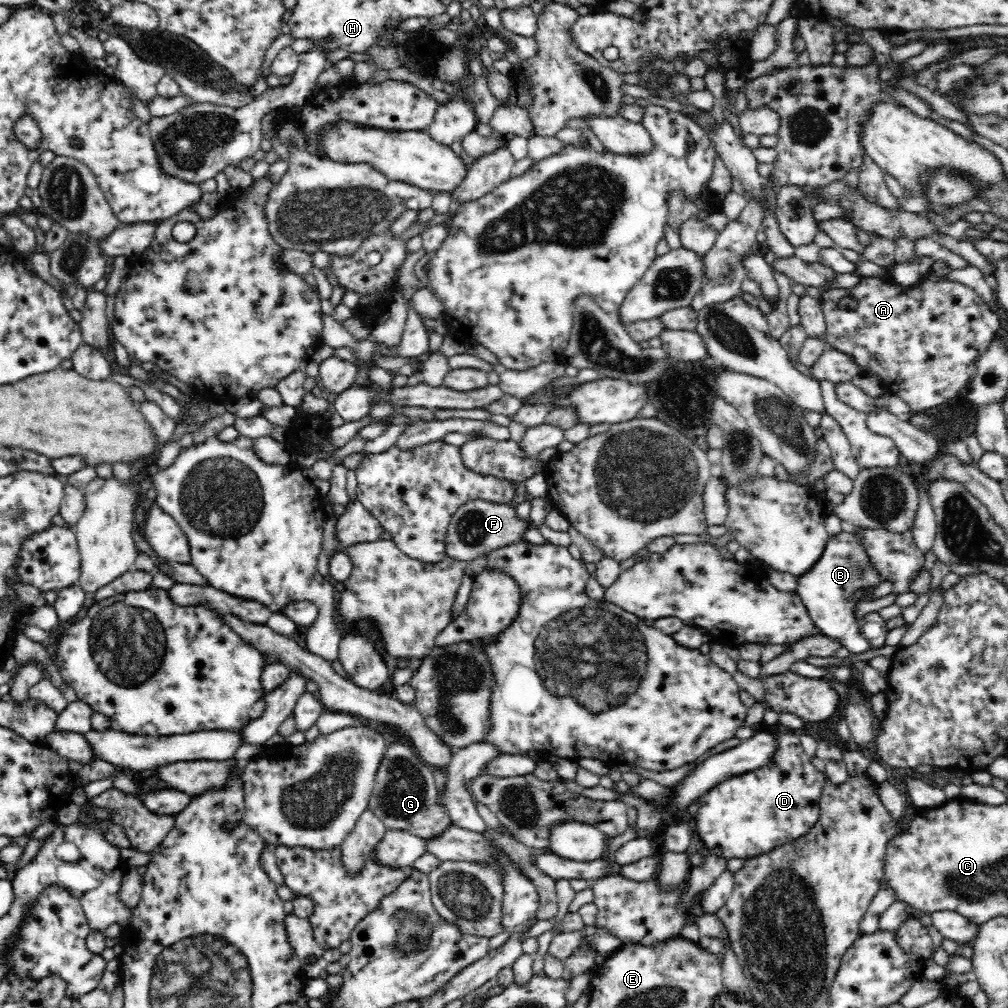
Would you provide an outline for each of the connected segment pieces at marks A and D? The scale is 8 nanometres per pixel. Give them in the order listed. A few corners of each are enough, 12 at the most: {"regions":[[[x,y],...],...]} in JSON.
{"regions":[[[864,277],[828,344],[916,413],[968,392],[1000,330],[972,288]],[[794,732],[700,800],[696,835],[749,859],[818,823],[828,782]]]}

